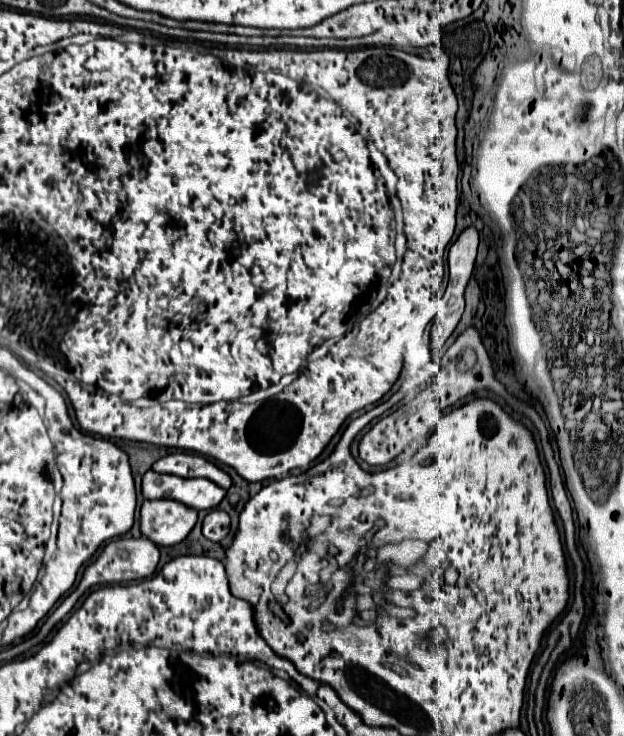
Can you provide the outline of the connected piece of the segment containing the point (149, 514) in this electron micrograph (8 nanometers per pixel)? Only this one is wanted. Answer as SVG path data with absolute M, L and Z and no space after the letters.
M144 501L140 507L140 533L156 545L170 547L186 539L196 519L196 511L180 501Z

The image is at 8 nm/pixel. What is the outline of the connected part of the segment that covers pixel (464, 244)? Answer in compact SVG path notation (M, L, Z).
M468 227L460 233L448 251L448 287L446 293L464 293L475 268L478 253L478 231Z

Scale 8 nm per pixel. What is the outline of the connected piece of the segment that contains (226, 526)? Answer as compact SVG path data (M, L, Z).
M212 509L202 523L202 533L210 541L222 541L230 533L230 517L222 509Z

